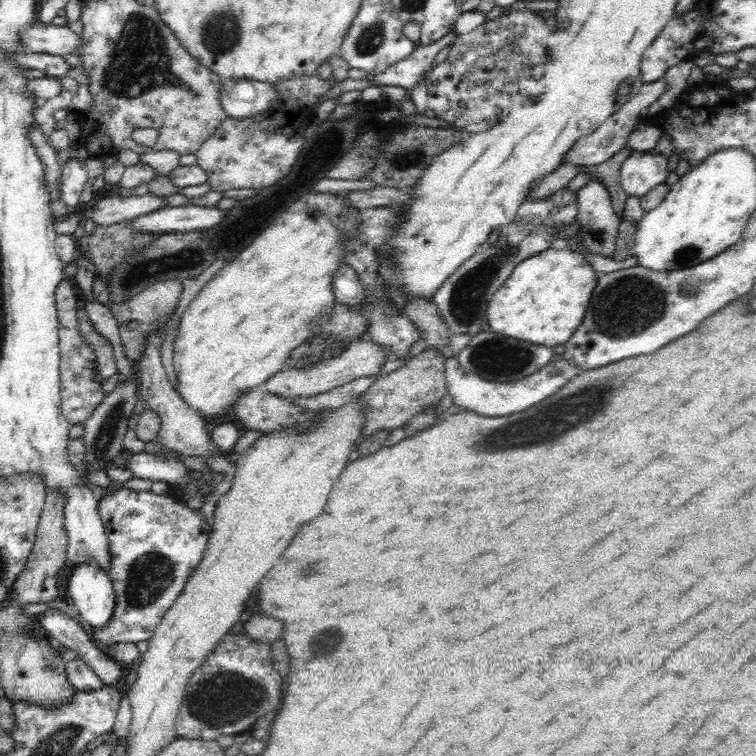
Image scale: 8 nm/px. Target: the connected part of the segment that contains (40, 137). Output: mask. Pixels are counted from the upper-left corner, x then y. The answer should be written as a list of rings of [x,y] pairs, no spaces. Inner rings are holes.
[[[34,123],[30,128],[26,128],[24,137],[30,141],[32,149],[36,151],[36,155],[38,155],[38,159],[40,159],[40,163],[42,163],[44,168],[45,184],[51,197],[53,216],[58,219],[59,217],[64,217],[74,212],[75,210],[72,208],[65,208],[65,206],[59,202],[61,190],[61,163],[58,160],[57,152],[54,147],[51,147],[40,125]]]

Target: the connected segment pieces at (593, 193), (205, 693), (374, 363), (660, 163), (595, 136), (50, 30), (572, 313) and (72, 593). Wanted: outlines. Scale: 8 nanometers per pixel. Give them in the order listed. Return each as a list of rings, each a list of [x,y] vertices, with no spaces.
[[[596,182],[578,188],[575,219],[582,227],[582,245],[592,254],[612,258],[616,250],[616,236],[620,219],[612,208],[606,187]]]
[[[246,633],[225,634],[188,682],[175,723],[177,738],[215,741],[220,736],[248,732],[259,718],[279,708],[283,678],[272,667],[270,643],[252,641]]]
[[[362,338],[351,342],[348,348],[338,356],[322,359],[312,366],[306,366],[306,368],[285,366],[282,370],[278,370],[276,374],[272,374],[268,380],[263,381],[262,385],[268,393],[272,393],[272,395],[281,399],[308,398],[332,390],[332,388],[344,386],[344,384],[348,384],[348,382],[352,382],[352,380],[361,376],[374,376],[382,368],[382,362],[384,362],[384,347]]]
[[[657,149],[631,151],[620,166],[619,182],[630,197],[645,196],[656,185],[666,183],[670,173],[668,157]]]
[[[665,78],[647,85],[643,84],[632,98],[628,98],[628,102],[624,102],[616,112],[612,112],[592,134],[578,138],[578,140],[570,146],[570,150],[568,150],[566,154],[562,154],[562,162],[560,162],[560,165],[576,165],[576,167],[584,168],[586,166],[606,162],[614,152],[618,152],[618,150],[624,146],[628,134],[632,132],[632,128],[637,124],[638,116],[640,116],[645,109],[651,108],[652,104],[664,94],[665,84]]]
[[[38,21],[26,24],[16,32],[20,52],[64,56],[72,54],[82,39],[66,25],[42,24]]]
[[[552,246],[532,258],[528,257],[514,268],[504,286],[489,300],[486,314],[488,328],[498,334],[502,332],[504,336],[534,344],[564,344],[584,318],[597,277],[598,274],[584,259],[583,253],[566,246]]]
[[[82,562],[67,572],[67,600],[85,622],[98,628],[114,612],[114,589],[109,575],[95,562]]]

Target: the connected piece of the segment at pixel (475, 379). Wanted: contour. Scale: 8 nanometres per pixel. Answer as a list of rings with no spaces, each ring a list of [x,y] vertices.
[[[448,357],[445,360],[445,379],[447,382],[447,394],[452,398],[452,404],[460,411],[470,411],[485,417],[501,417],[522,412],[544,398],[558,392],[566,382],[575,379],[582,374],[583,370],[568,360],[552,360],[552,364],[543,366],[540,372],[516,382],[490,382],[479,376],[465,373],[459,365],[457,357]]]

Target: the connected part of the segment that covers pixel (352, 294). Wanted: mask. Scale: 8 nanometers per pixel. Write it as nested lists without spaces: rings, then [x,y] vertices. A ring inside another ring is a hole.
[[[344,263],[339,266],[339,271],[332,279],[332,288],[335,300],[348,308],[364,302],[364,285],[353,266]]]

